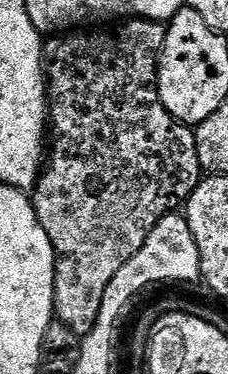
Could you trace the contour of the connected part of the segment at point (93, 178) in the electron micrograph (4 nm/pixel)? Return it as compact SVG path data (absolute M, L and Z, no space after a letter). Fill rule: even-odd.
M130 19L128 21L118 22L116 25L106 26L104 29L81 29L76 33L61 33L56 37L50 38L43 47L43 66L47 80L47 119L51 124L51 146L48 148L47 158L43 163L41 178L38 179L37 186L32 192L31 198L35 213L39 217L39 225L43 225L43 229L47 229L47 237L51 237L51 245L57 254L57 264L55 265L55 293L53 294L53 310L55 312L56 322L67 325L67 329L71 329L71 333L82 337L87 333L91 333L91 329L95 329L95 321L99 321L99 309L103 305L103 293L107 289L107 285L111 285L111 277L115 277L115 273L119 273L119 269L123 269L123 265L127 261L131 261L131 257L135 257L135 253L139 253L139 249L143 249L143 241L147 241L147 237L151 237L151 229L155 229L155 225L164 215L176 212L182 204L189 200L191 193L203 178L203 168L199 161L197 136L194 128L189 125L179 125L177 120L173 118L173 114L161 104L161 98L157 92L157 65L161 54L161 46L165 43L166 30L166 24L155 19Z

